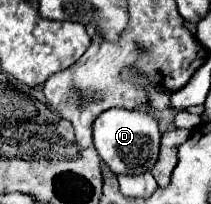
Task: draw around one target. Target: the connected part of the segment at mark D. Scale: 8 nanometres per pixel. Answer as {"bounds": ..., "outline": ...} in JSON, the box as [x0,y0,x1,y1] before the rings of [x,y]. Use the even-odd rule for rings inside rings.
{"bounds":[92,109,160,175],"outline":[[[108,109],[100,113],[100,117],[92,125],[94,149],[100,159],[110,167],[112,173],[120,175],[136,175],[150,171],[158,159],[160,147],[160,131],[158,123],[152,115],[144,111],[128,111],[128,109]]]}

